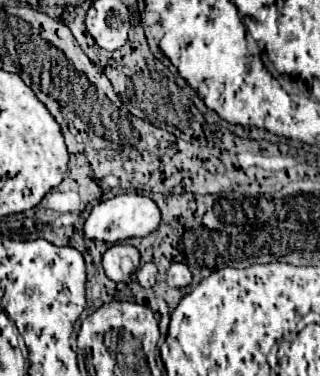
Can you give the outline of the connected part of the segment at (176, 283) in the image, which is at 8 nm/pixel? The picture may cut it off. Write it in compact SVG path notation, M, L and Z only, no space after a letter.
M182 262L172 264L166 272L166 278L168 278L168 286L172 286L172 288L184 288L192 282L192 274L190 274L188 266Z

